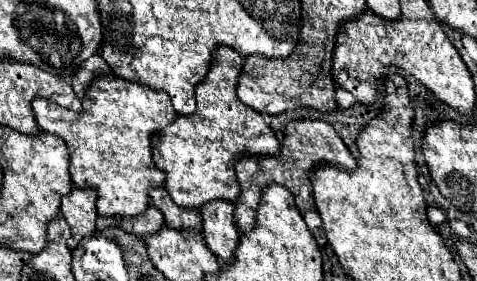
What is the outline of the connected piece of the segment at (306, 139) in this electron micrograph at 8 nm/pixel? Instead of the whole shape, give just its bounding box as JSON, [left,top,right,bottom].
[234,120,356,232]

